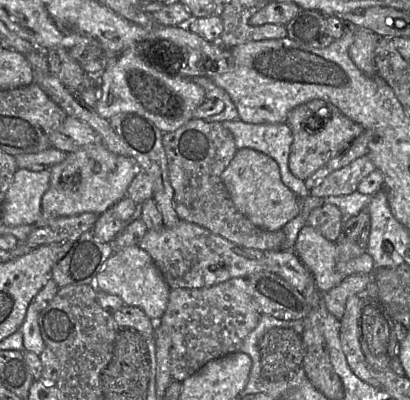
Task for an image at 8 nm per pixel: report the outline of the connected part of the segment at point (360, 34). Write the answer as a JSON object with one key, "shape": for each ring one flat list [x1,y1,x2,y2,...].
{"shape":[[358,29,355,32,355,40,350,45,348,53,353,63,365,75,377,74,375,50,380,38,367,29]]}

